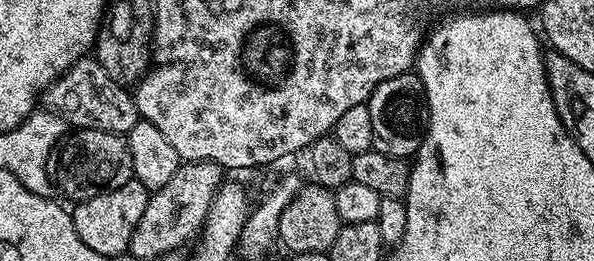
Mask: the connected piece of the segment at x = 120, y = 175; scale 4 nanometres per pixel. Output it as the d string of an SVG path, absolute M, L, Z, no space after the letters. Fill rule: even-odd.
M83 128L77 134L78 136L73 136L73 134L67 135L65 137L64 143L60 148L60 156L62 152L62 173L57 173L56 180L62 183L62 192L66 196L71 196L71 201L77 202L79 200L87 200L92 198L96 194L104 194L108 190L116 190L116 186L124 186L124 182L134 179L134 171L132 170L132 154L130 153L130 147L126 145L126 136L116 133L116 132L101 132L100 130L92 130L91 128Z

